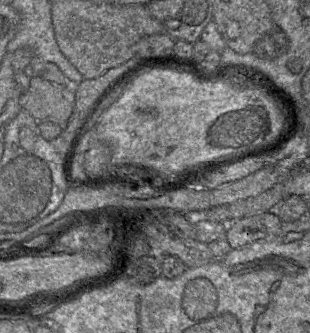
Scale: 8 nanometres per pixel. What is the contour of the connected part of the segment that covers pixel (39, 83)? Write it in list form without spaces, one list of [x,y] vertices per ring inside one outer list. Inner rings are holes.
[[[31,75],[28,90],[20,97],[22,110],[37,121],[49,120],[64,128],[75,102],[74,86],[60,85]]]

